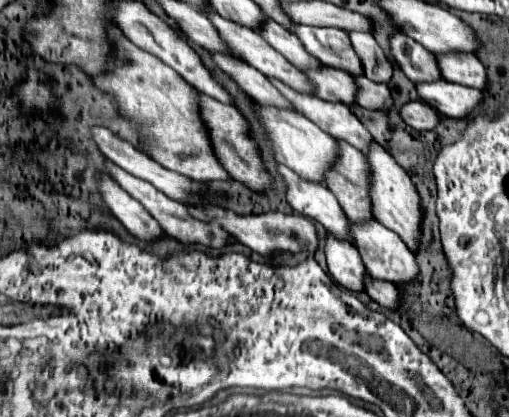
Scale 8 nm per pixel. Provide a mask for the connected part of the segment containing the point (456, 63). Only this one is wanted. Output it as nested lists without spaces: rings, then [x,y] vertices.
[[[440,53],[436,65],[442,79],[474,89],[486,87],[486,71],[474,53]]]

